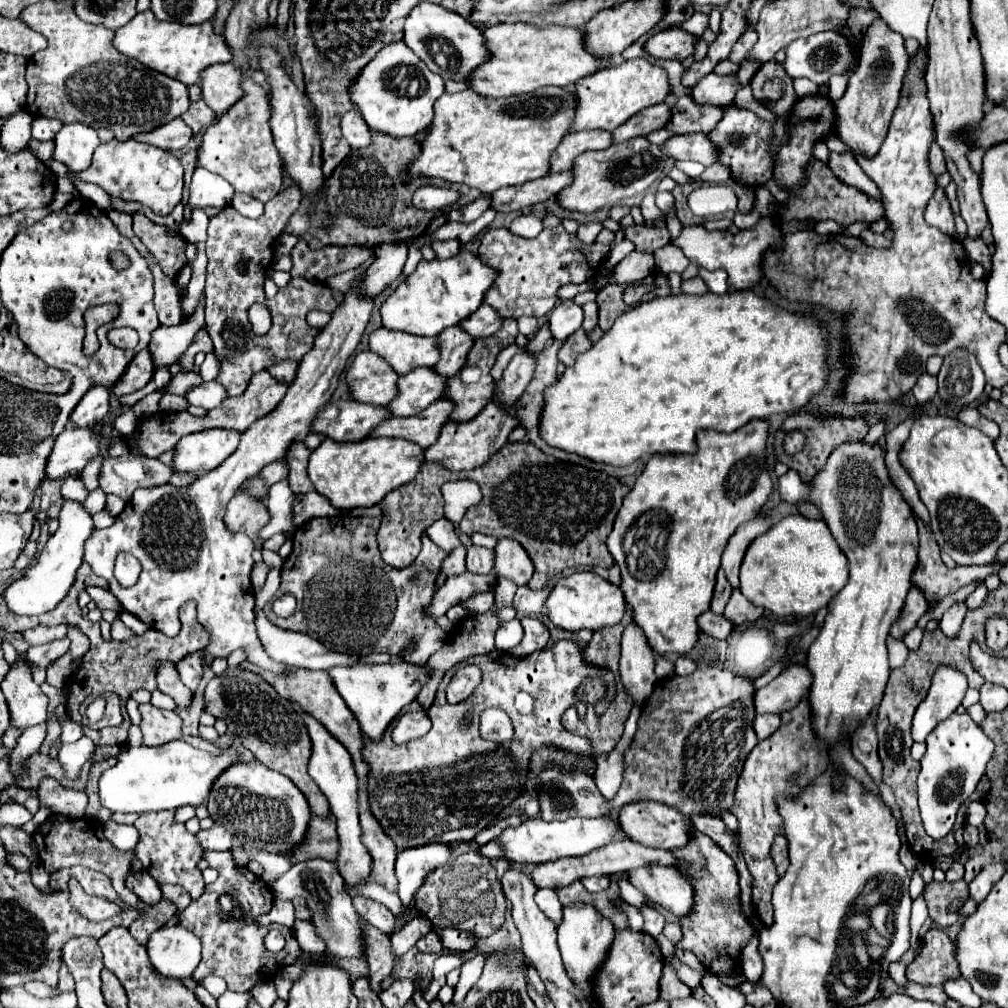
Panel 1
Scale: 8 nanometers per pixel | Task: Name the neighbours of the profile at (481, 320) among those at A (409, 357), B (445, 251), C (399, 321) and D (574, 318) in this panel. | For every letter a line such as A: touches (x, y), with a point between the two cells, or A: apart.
A: apart
B: apart
C: touches (470, 314)
D: apart

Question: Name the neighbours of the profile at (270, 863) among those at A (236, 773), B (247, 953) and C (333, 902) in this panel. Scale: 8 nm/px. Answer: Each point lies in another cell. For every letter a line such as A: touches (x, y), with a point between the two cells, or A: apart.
A: touches (269, 852)
B: touches (263, 882)
C: touches (281, 875)

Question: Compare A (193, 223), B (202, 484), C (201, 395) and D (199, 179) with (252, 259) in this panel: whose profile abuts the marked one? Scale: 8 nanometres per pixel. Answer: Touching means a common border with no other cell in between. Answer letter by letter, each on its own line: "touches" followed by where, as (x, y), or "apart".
A: touches (207, 227)
B: touches (311, 347)
C: touches (223, 386)
D: touches (222, 208)

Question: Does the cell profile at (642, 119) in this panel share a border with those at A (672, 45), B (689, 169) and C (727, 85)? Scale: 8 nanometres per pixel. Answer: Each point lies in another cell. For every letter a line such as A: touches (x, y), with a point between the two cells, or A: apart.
A: apart
B: apart
C: apart

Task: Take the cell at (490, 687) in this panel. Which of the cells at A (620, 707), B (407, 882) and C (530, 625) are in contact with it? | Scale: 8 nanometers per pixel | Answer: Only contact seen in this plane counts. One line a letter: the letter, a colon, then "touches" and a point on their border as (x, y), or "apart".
A: touches (591, 744)
B: touches (436, 843)
C: touches (526, 655)

